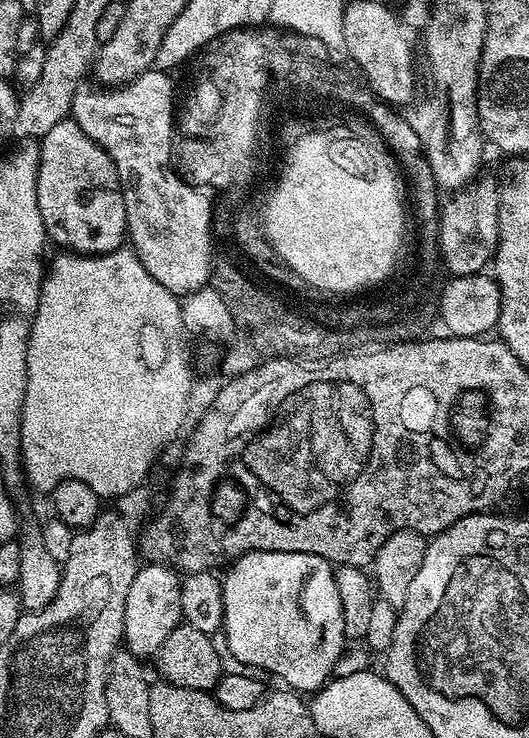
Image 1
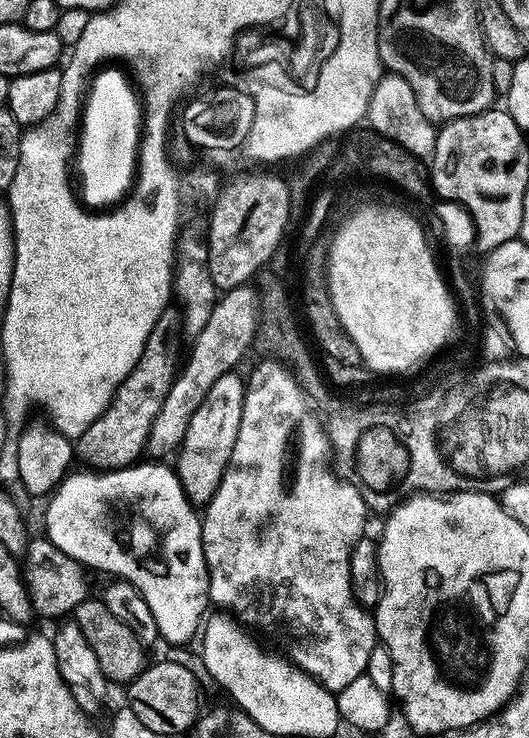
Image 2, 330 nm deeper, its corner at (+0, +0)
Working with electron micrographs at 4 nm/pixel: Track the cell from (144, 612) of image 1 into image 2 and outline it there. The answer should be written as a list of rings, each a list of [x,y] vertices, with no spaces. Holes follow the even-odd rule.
[[[233,370],[222,374],[222,378],[210,386],[206,398],[202,398],[202,406],[198,406],[198,410],[194,410],[194,418],[190,418],[190,426],[175,457],[176,477],[182,482],[182,490],[193,506],[206,506],[210,502],[218,490],[224,471],[228,469],[230,454],[238,438],[238,426],[242,422],[246,391],[245,379],[242,376],[240,378],[238,373]]]

